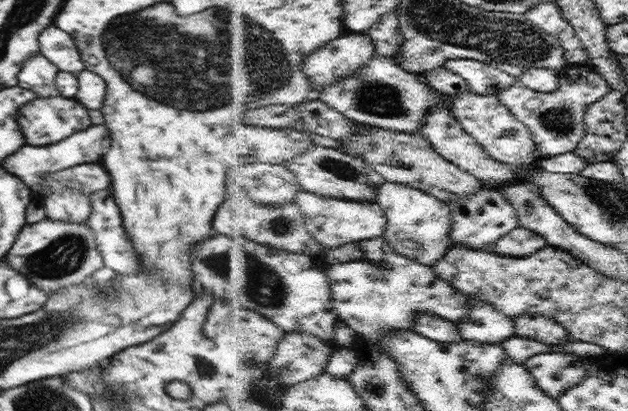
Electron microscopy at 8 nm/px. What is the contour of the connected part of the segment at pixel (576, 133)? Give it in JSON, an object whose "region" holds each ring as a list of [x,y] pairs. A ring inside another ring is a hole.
{"region":[[[568,63],[560,70],[561,85],[557,91],[535,91],[517,83],[500,93],[502,102],[534,132],[534,139],[544,157],[575,151],[587,135],[586,115],[594,103],[611,93],[610,81],[590,63]]]}

